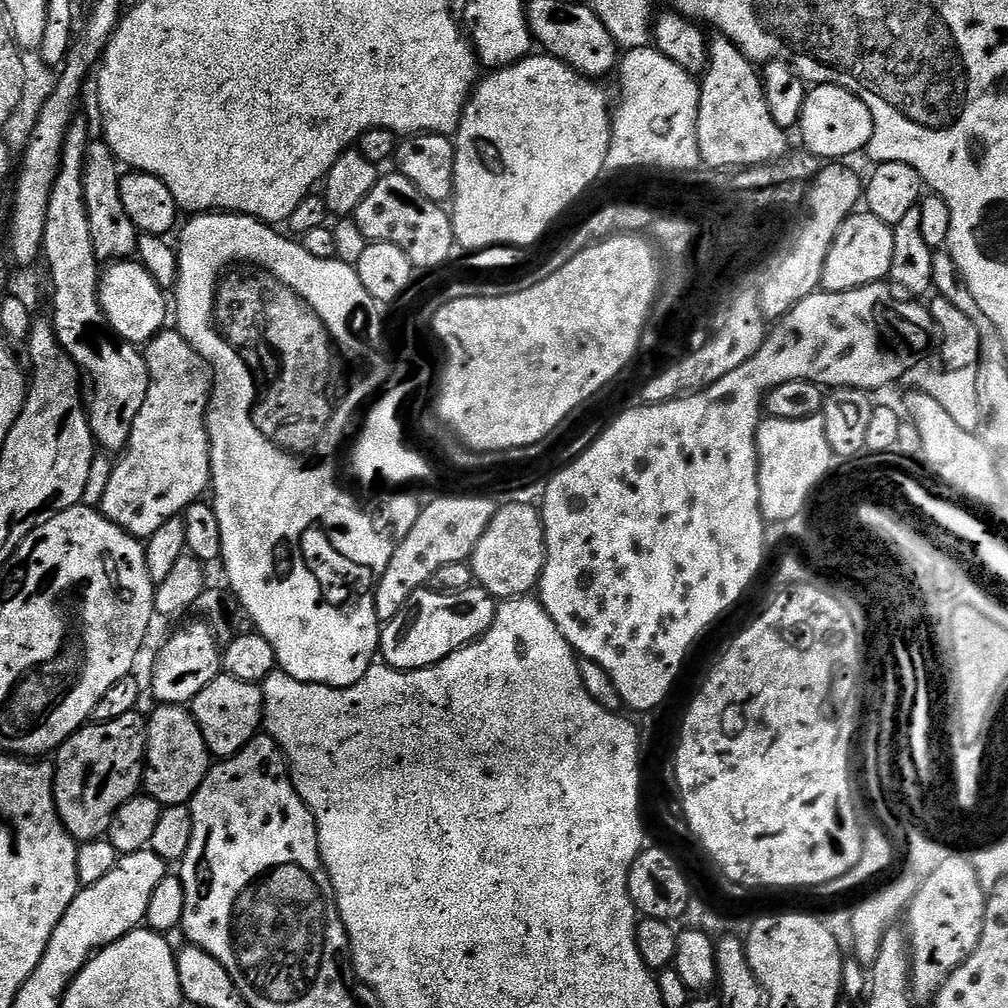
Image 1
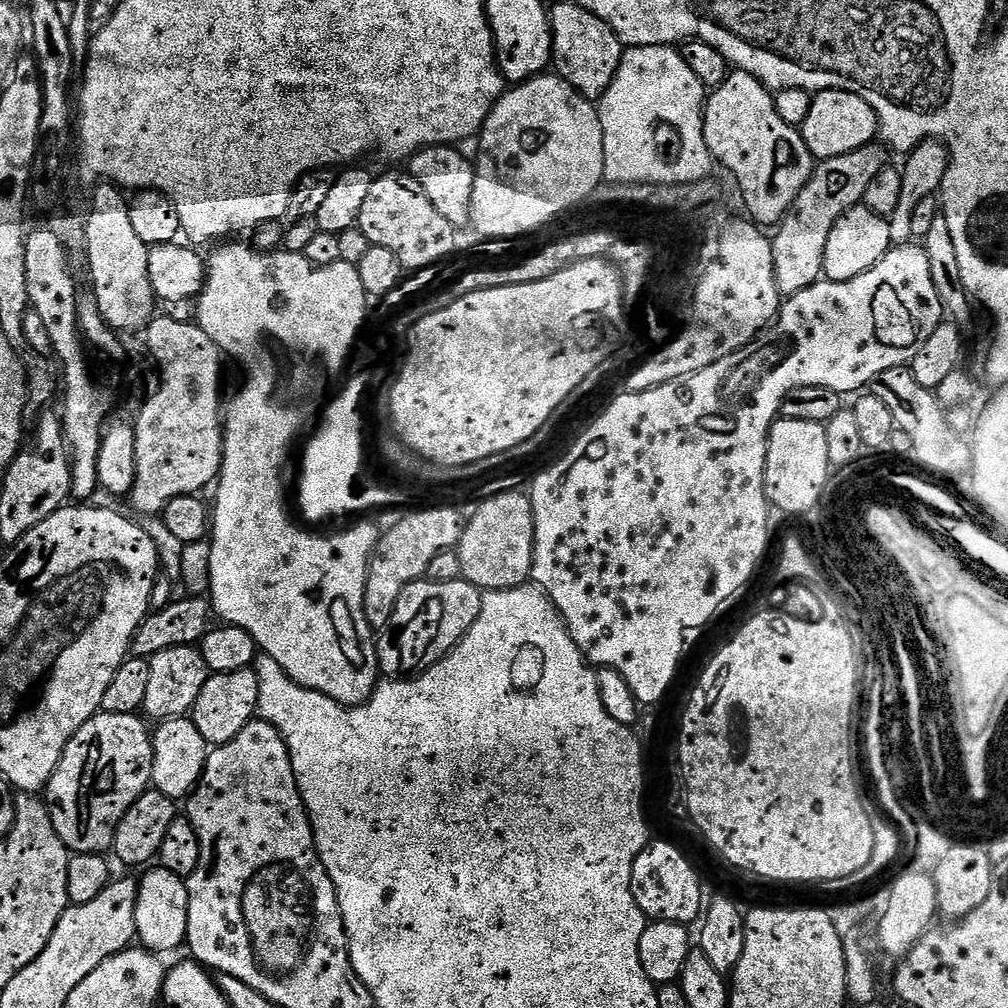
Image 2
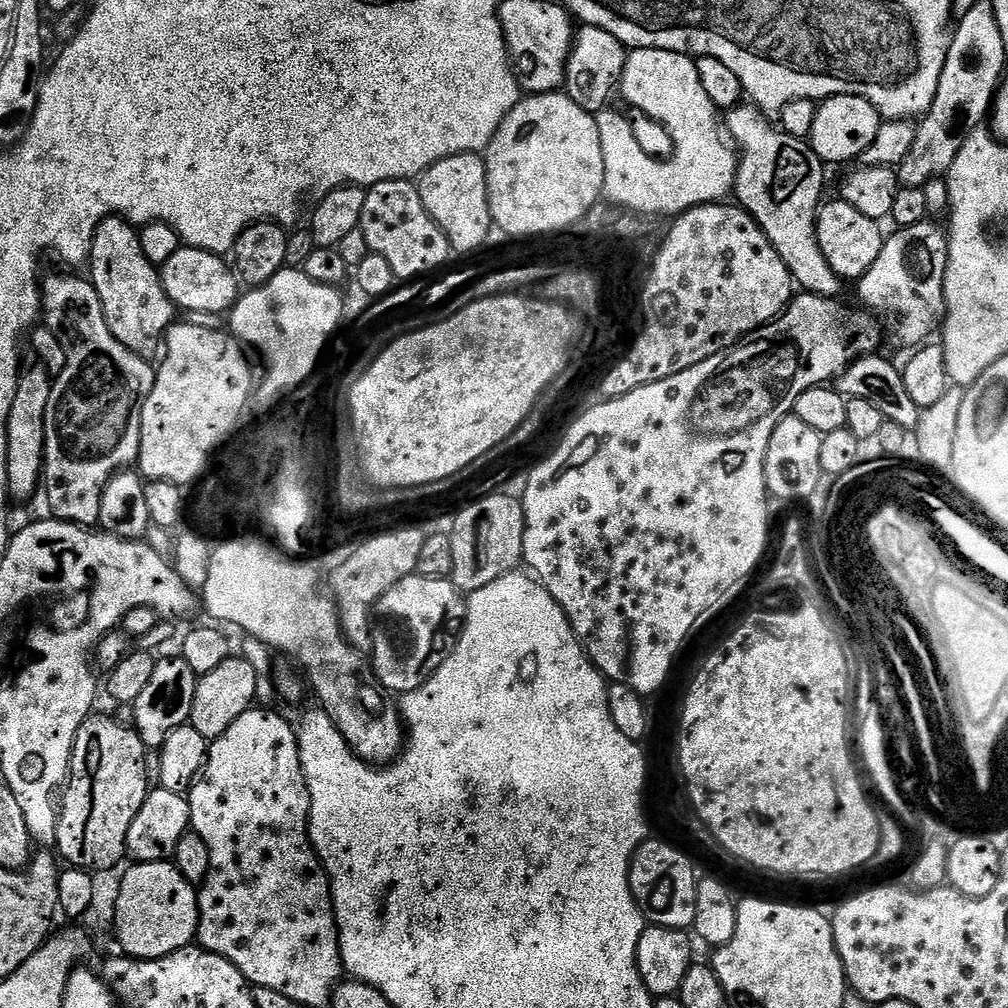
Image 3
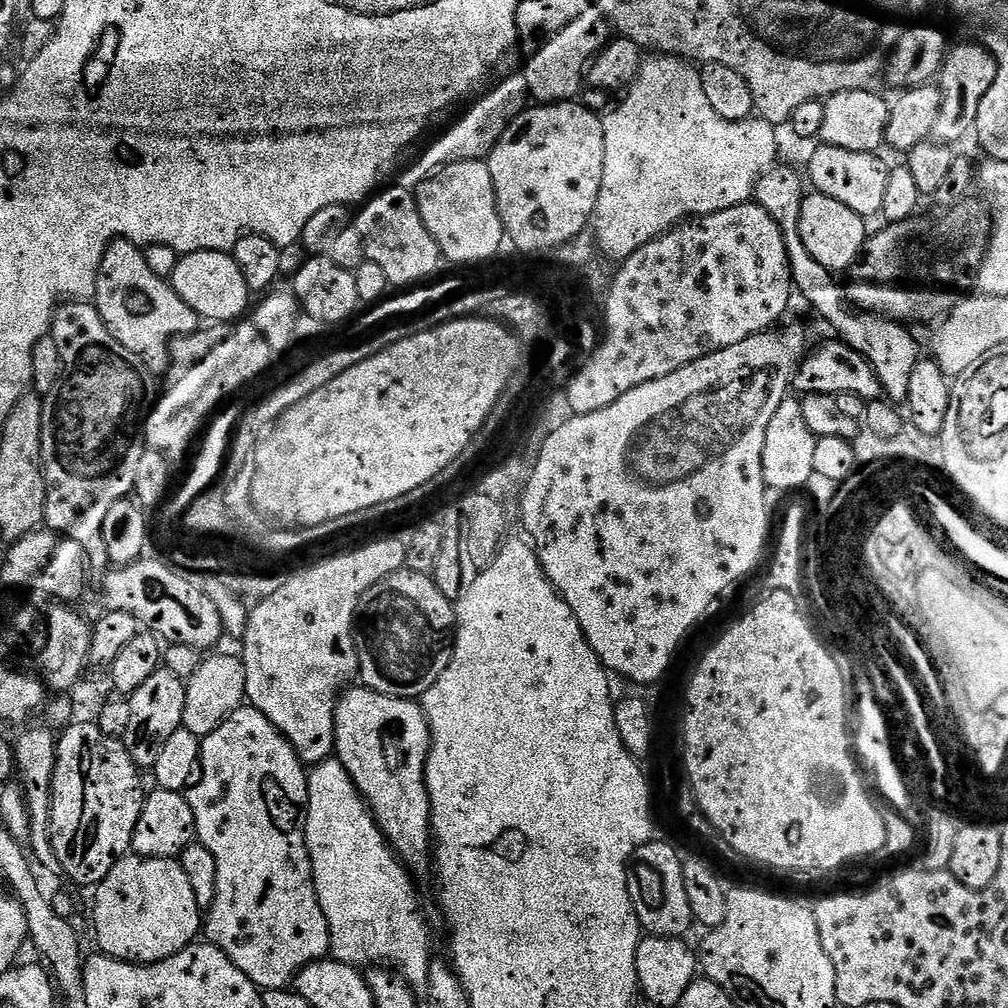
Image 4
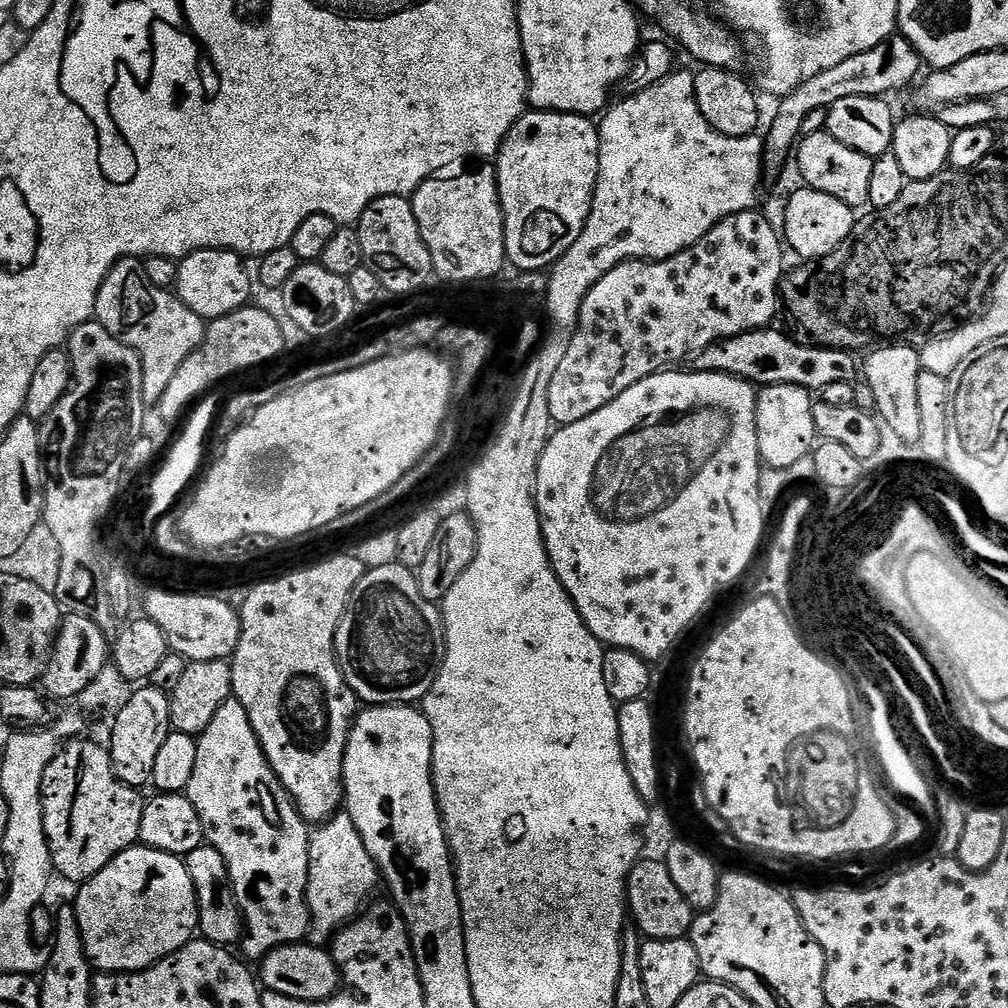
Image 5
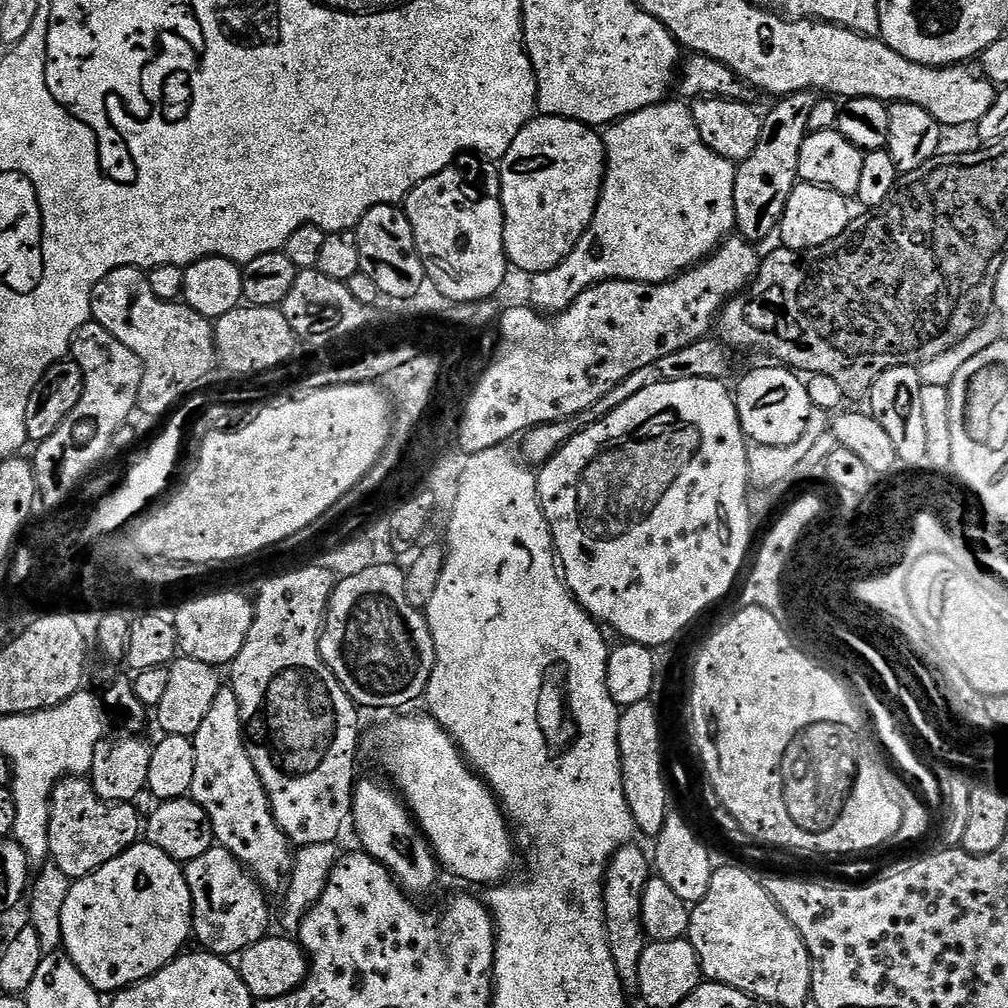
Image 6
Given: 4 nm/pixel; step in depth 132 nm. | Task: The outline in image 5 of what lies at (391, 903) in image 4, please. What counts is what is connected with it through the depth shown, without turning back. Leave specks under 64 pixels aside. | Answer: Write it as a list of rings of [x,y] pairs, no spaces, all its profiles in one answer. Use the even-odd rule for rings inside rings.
[[[347,814],[333,816],[311,833],[308,841],[308,909],[313,927],[321,928],[328,938],[335,937],[341,928],[361,915],[362,909],[369,903],[368,895],[381,880],[380,869],[376,867],[374,858],[370,858],[354,822]]]

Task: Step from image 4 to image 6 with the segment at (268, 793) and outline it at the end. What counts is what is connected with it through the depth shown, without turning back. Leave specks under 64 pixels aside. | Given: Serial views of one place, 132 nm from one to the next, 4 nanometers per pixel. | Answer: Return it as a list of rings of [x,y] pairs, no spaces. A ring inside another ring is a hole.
[[[222,686],[218,690],[214,706],[210,706],[191,741],[195,769],[190,796],[206,810],[215,843],[230,850],[261,888],[279,893],[292,874],[294,845],[278,826],[262,778],[258,778],[258,770],[254,770],[254,762],[250,762],[244,745],[244,728],[240,724],[238,698],[232,687]]]

